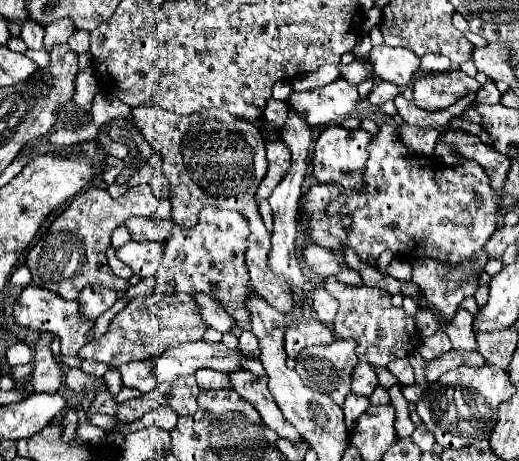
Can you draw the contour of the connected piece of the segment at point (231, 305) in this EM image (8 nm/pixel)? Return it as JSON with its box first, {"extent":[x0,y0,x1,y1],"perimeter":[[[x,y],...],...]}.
{"extent":[143,206,249,326],"perimeter":[[[207,206],[201,214],[199,214],[199,222],[193,228],[179,228],[173,220],[149,220],[147,226],[147,234],[143,234],[147,238],[157,238],[163,248],[165,248],[165,260],[159,266],[159,272],[155,274],[155,292],[157,294],[179,294],[179,292],[203,292],[215,300],[221,302],[221,306],[225,308],[225,312],[229,312],[233,316],[233,320],[239,326],[247,326],[249,324],[249,312],[245,310],[245,296],[249,292],[249,274],[247,274],[247,266],[245,266],[245,248],[247,248],[247,236],[249,236],[249,228],[247,228],[247,220],[245,216],[241,216],[239,212],[229,212],[229,210],[219,210],[213,206]]]}

